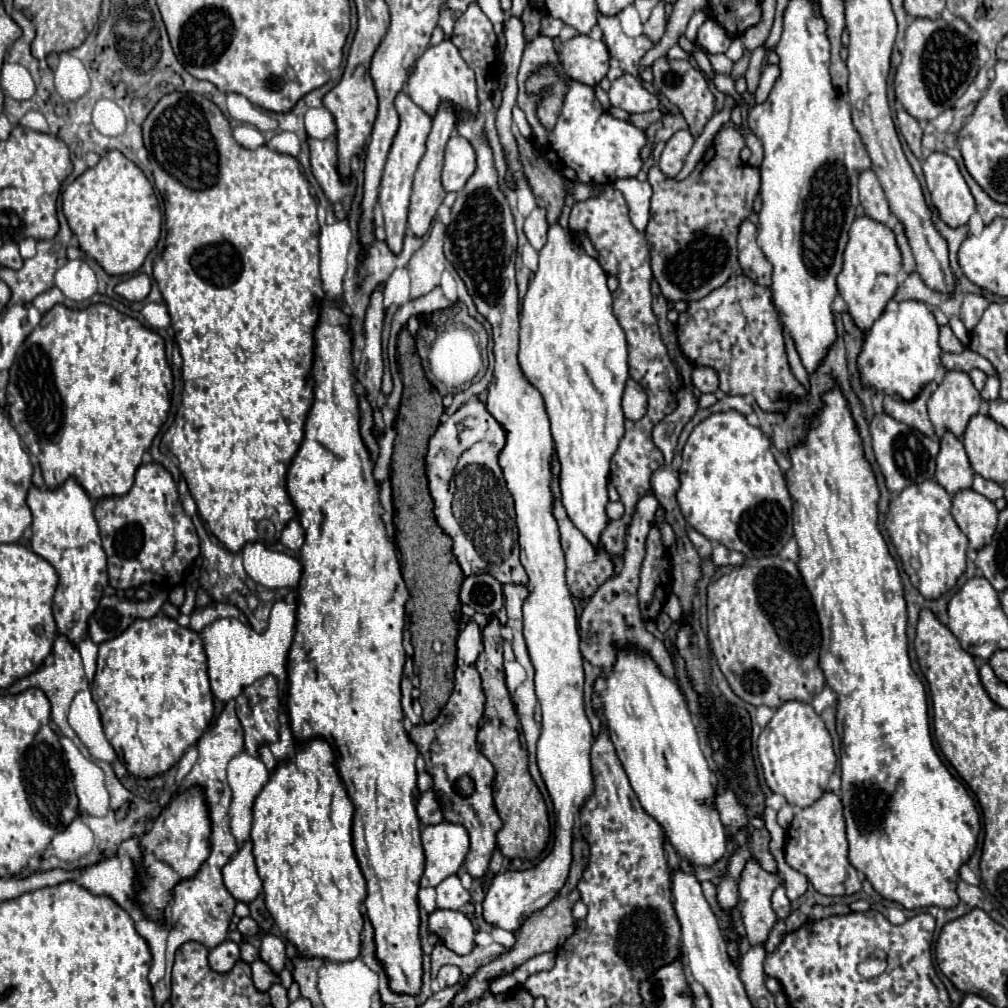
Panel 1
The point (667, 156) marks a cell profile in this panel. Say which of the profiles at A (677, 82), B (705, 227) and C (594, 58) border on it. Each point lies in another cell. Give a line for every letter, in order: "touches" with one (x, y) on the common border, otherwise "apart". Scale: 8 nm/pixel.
A: touches (690, 133)
B: touches (664, 173)
C: apart

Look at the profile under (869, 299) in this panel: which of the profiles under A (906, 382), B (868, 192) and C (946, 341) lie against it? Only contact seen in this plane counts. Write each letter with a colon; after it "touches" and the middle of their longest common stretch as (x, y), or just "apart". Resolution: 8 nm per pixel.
A: touches (873, 323)
B: touches (875, 220)
C: apart

